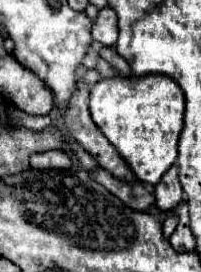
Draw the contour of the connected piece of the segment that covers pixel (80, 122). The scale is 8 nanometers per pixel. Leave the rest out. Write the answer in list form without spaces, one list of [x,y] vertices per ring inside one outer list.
[[[80,81],[78,91],[76,91],[76,95],[72,97],[72,101],[68,103],[68,109],[66,109],[66,129],[74,137],[74,141],[78,141],[96,159],[96,163],[100,167],[108,169],[114,177],[132,185],[136,181],[132,169],[118,155],[118,151],[104,137],[104,133],[100,133],[100,129],[96,127],[96,123],[90,117],[88,93],[90,93],[88,85],[84,85]]]

